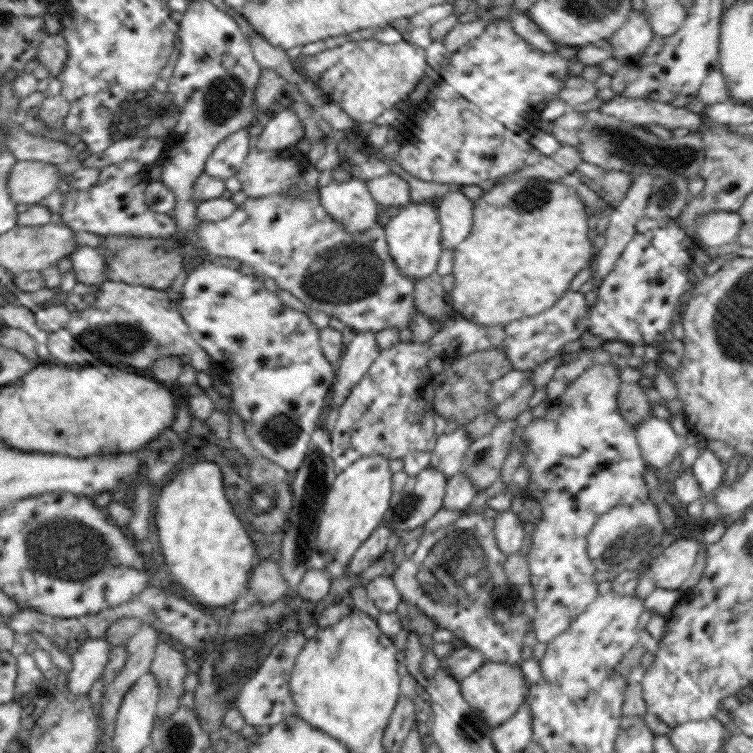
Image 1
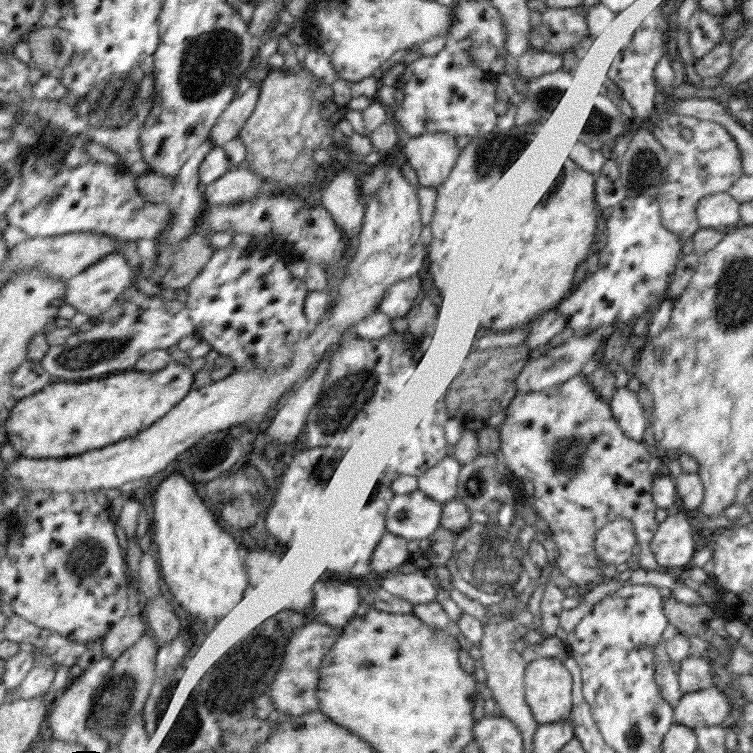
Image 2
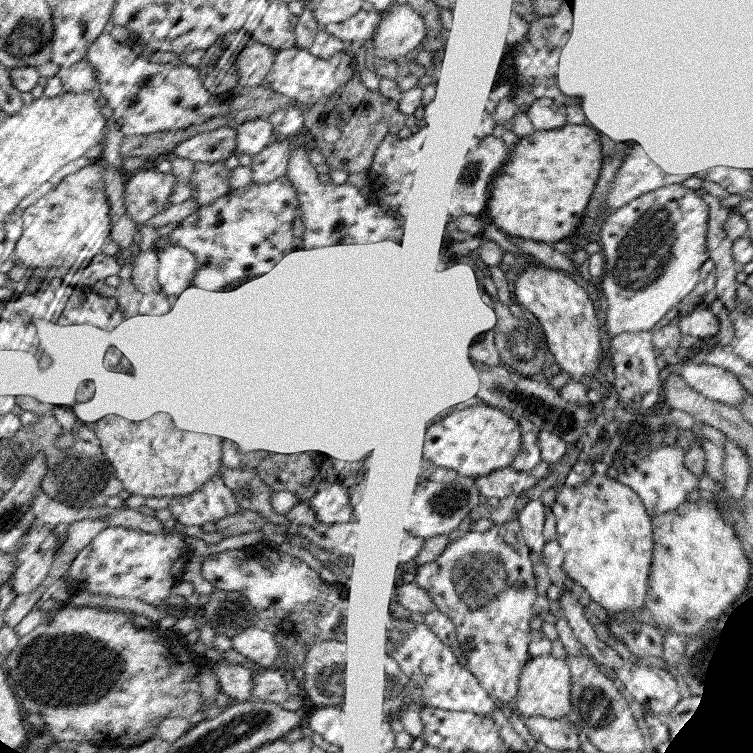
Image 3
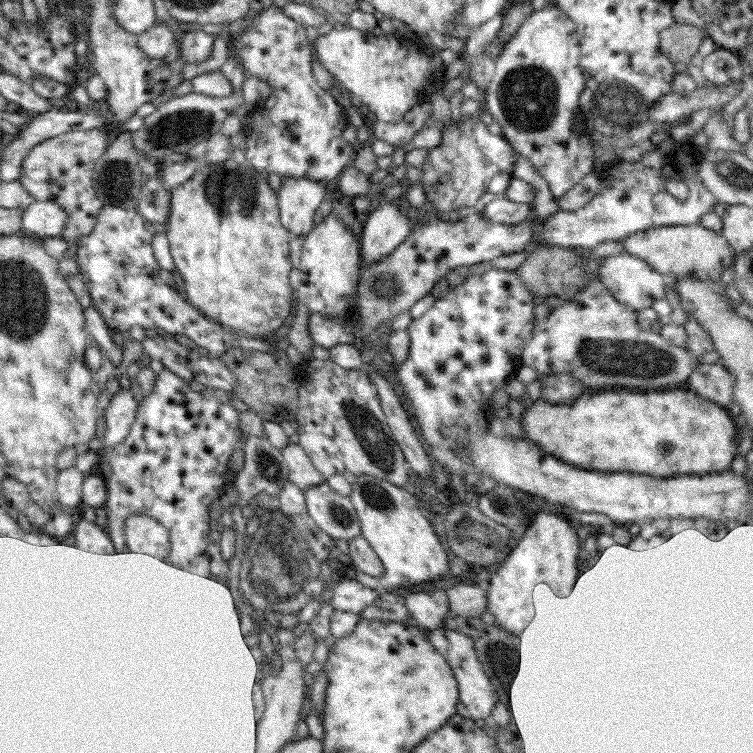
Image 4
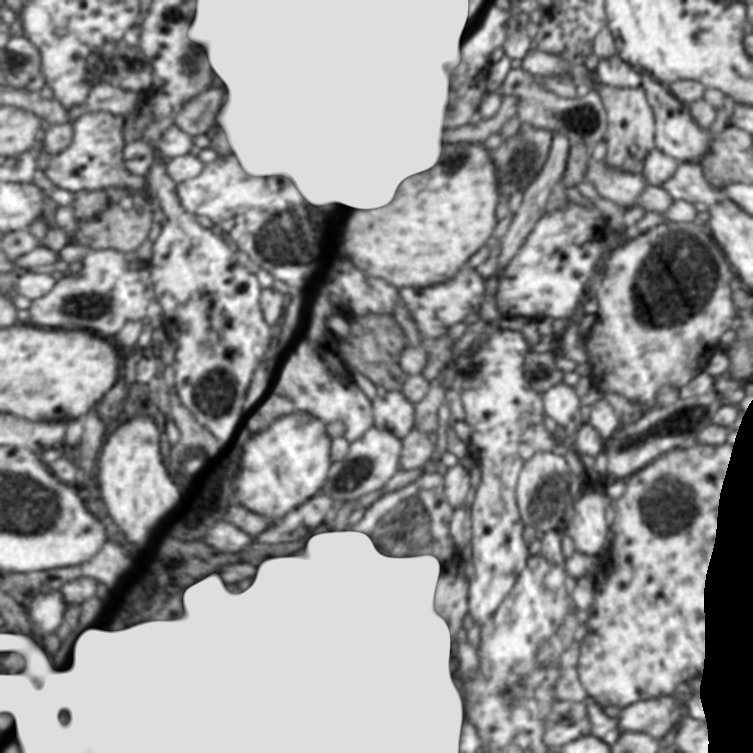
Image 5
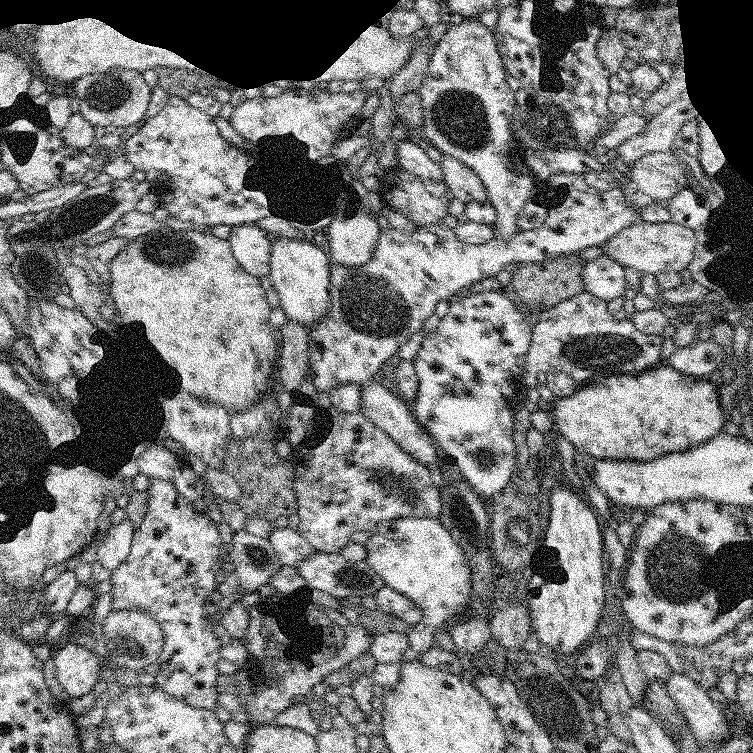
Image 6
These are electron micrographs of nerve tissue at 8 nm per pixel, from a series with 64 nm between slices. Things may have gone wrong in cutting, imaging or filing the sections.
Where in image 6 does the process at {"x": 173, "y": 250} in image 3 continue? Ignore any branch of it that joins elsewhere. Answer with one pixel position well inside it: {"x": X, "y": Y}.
{"x": 352, "y": 237}

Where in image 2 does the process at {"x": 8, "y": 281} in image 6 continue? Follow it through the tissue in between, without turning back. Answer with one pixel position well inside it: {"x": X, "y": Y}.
{"x": 702, "y": 166}

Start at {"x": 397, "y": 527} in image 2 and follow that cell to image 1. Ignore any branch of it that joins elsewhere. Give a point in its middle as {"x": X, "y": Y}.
{"x": 422, "y": 497}

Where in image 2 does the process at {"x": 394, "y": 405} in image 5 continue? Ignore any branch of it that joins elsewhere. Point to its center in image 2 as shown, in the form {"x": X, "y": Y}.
{"x": 439, "y": 483}

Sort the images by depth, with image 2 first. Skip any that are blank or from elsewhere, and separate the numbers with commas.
2, 4, 6, 1, 5, 3

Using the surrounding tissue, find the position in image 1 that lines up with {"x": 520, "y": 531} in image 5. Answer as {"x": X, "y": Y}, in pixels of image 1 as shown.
{"x": 588, "y": 573}

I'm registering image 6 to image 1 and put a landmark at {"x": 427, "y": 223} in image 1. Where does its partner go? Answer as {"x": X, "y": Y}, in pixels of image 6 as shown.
{"x": 283, "y": 253}

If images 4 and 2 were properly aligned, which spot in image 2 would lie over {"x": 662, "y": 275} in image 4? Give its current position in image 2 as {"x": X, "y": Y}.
{"x": 64, "y": 282}

